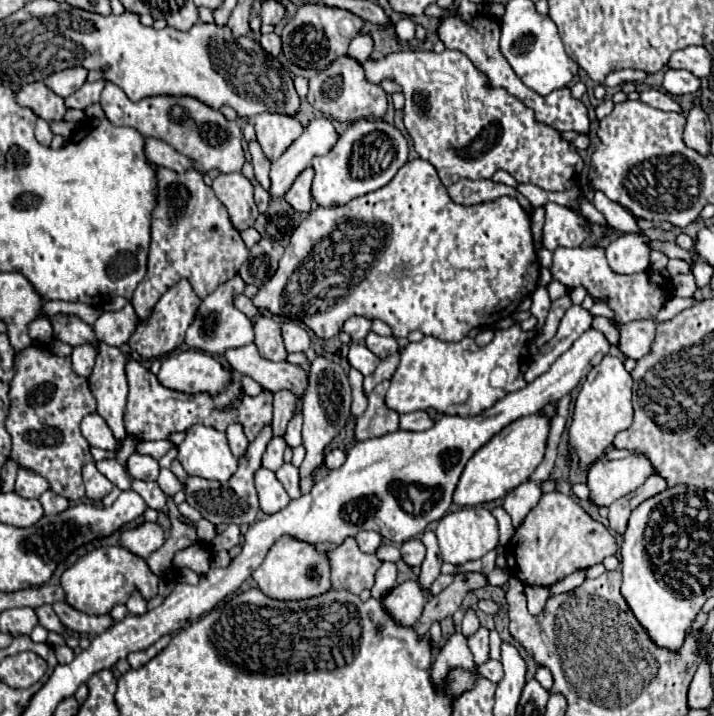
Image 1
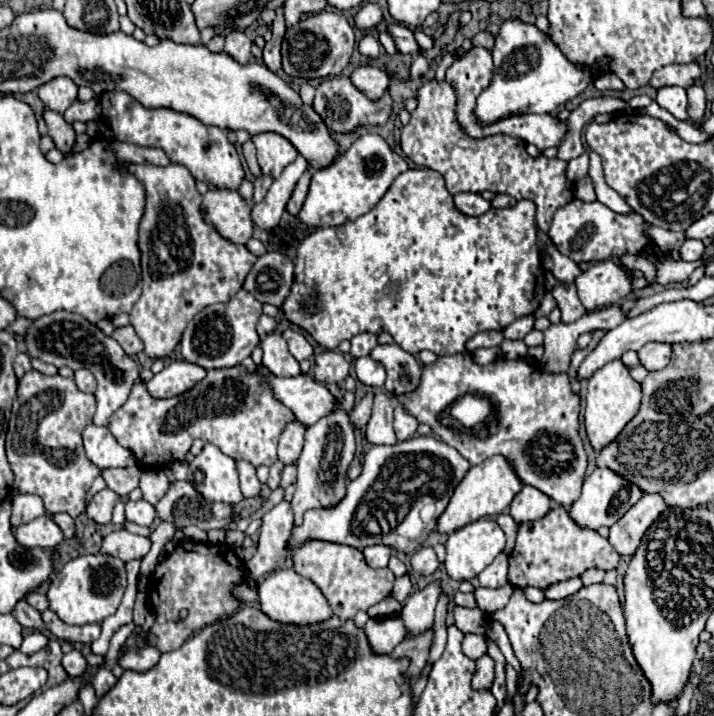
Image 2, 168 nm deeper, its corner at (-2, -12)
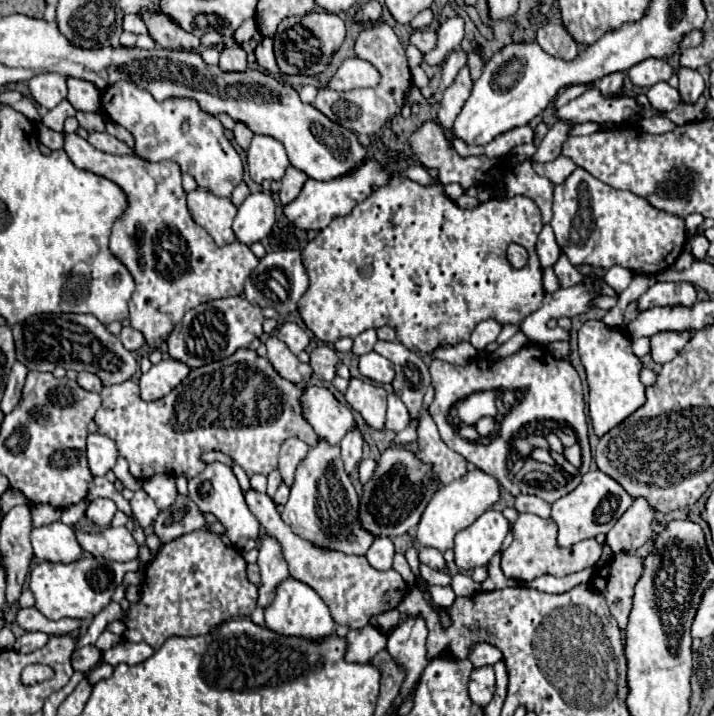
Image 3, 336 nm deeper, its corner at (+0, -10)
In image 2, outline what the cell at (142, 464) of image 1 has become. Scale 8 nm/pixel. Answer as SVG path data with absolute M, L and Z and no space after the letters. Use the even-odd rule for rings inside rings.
M145 470L141 474L139 488L143 492L143 498L155 506L169 490L169 480L163 470Z

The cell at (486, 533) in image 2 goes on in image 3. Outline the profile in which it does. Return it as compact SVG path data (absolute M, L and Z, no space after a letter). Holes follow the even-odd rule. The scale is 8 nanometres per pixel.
M487 510L469 528L455 536L455 564L459 570L467 572L477 566L489 564L493 554L499 552L501 542L509 530L509 522L501 512Z

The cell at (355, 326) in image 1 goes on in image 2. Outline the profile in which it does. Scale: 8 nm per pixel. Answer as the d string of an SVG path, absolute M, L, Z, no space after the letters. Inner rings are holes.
M357 334L355 338L351 338L351 356L353 358L361 358L361 356L369 356L369 352L377 346L377 336L375 334Z

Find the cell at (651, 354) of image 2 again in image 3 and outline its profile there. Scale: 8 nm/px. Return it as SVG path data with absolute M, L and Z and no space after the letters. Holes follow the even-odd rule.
M655 334L651 338L651 358L655 364L665 364L683 350L689 334Z

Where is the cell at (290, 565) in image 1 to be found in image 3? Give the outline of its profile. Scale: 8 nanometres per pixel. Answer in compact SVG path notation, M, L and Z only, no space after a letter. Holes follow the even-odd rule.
M285 578L283 582L277 584L275 588L275 598L273 602L265 608L265 626L275 630L277 634L287 634L287 636L303 636L303 638L325 638L331 634L337 624L333 622L327 604L319 598L311 586L295 580L295 578Z

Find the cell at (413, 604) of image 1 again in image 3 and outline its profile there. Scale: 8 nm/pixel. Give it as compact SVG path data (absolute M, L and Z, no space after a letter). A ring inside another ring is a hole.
M367 624L347 634L347 660L365 664L385 646L387 646L387 634L375 628L373 624Z

